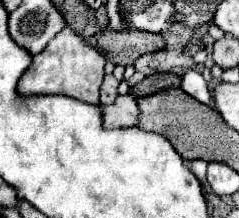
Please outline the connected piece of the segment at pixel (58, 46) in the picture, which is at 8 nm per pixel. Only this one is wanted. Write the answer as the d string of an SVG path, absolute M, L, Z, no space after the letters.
M65 26L47 46L39 52L27 72L17 84L21 96L69 96L85 104L99 104L99 86L103 82L105 58L69 26Z

